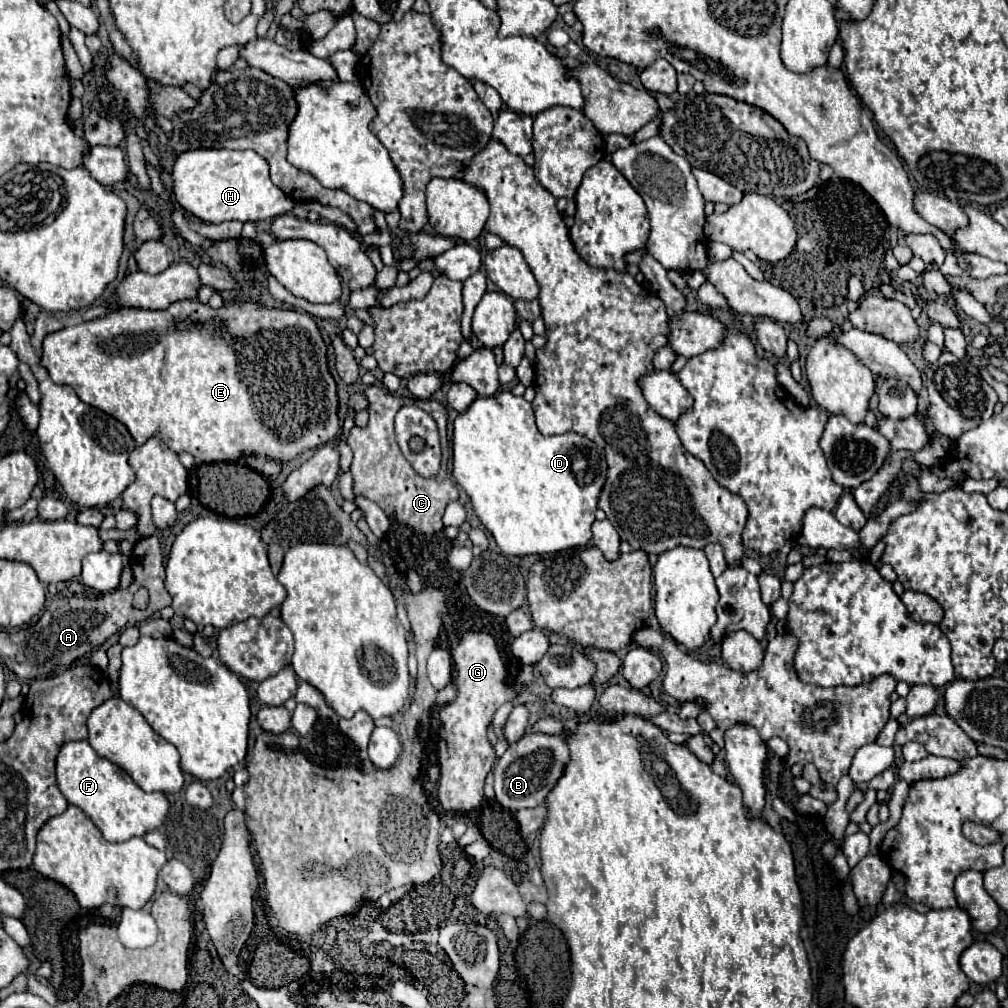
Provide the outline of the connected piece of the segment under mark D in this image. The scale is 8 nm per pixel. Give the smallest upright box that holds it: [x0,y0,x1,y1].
[452,391,606,555]

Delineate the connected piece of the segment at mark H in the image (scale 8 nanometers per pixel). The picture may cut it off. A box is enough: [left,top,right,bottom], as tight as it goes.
[172,149,294,223]

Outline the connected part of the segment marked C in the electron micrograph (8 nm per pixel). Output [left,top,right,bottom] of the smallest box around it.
[346,385,458,535]

